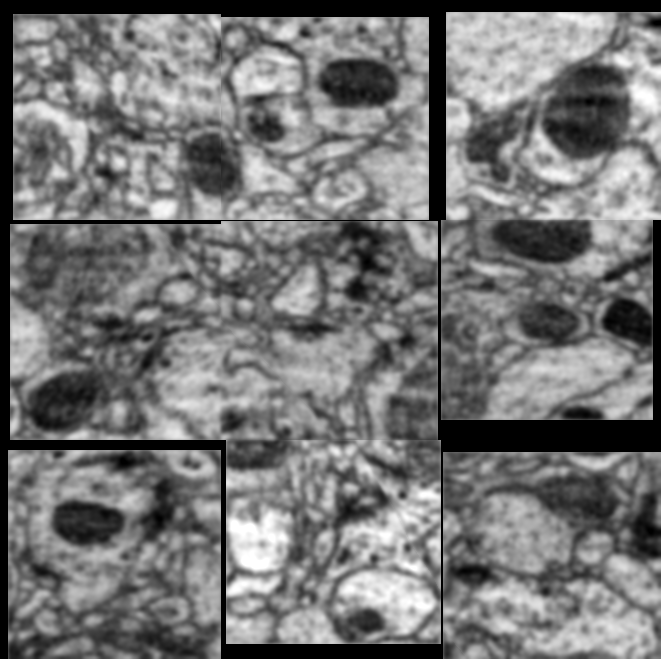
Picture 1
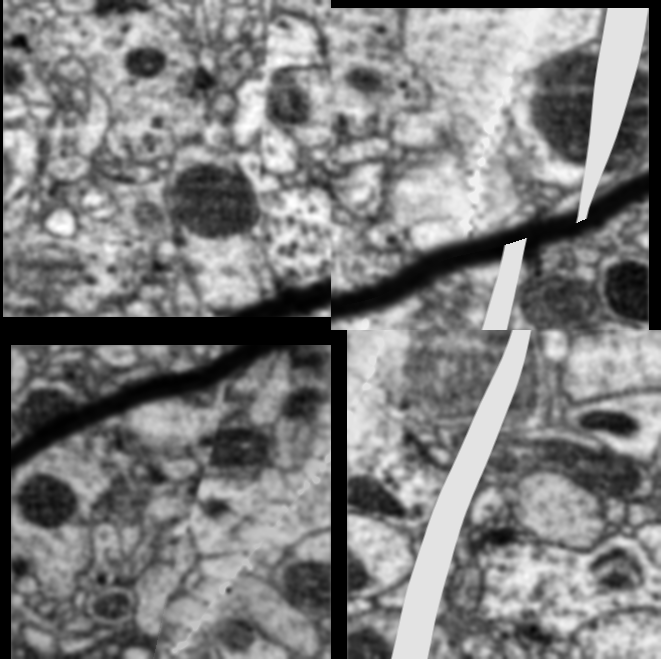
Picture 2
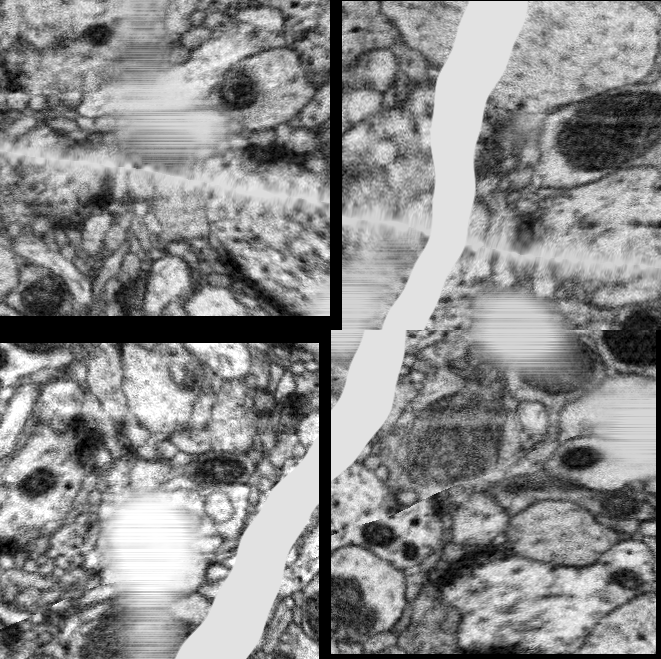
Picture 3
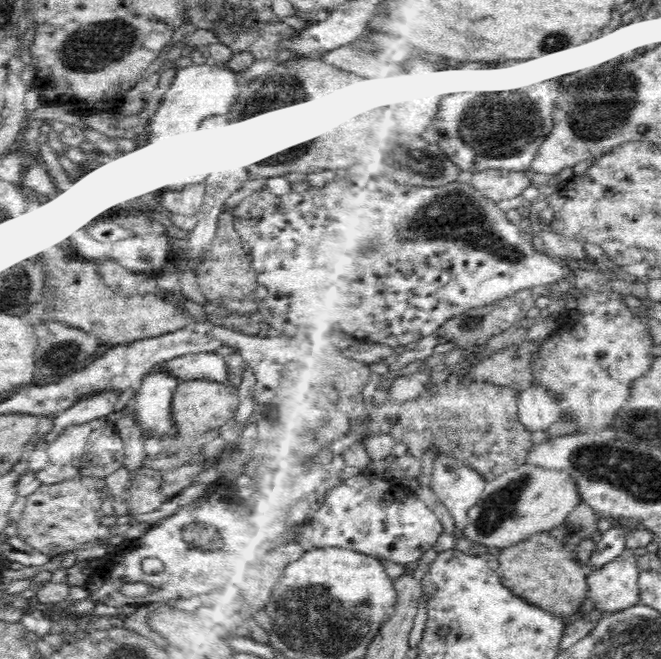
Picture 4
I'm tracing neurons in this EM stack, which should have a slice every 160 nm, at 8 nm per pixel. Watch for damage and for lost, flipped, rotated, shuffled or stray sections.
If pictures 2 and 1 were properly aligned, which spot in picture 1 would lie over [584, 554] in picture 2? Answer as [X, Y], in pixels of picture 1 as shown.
[545, 581]

